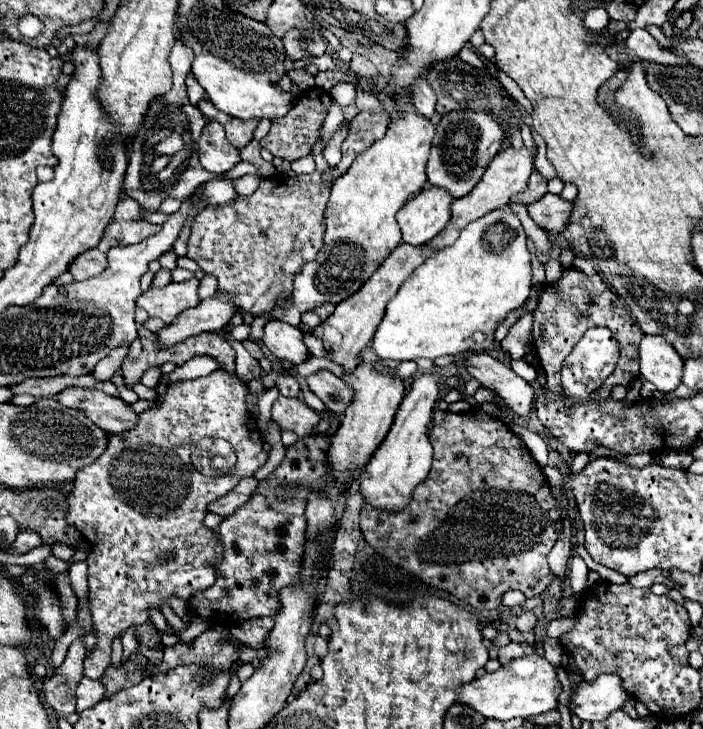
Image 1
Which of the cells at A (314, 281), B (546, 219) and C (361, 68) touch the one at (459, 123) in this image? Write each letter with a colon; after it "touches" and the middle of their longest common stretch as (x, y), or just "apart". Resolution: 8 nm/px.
A: touches (429, 154)
B: apart
C: apart

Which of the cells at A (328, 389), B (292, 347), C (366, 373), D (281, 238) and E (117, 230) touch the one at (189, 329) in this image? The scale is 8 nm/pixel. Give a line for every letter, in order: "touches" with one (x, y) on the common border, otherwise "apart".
A: apart
B: apart
C: apart
D: touches (230, 299)
E: apart

